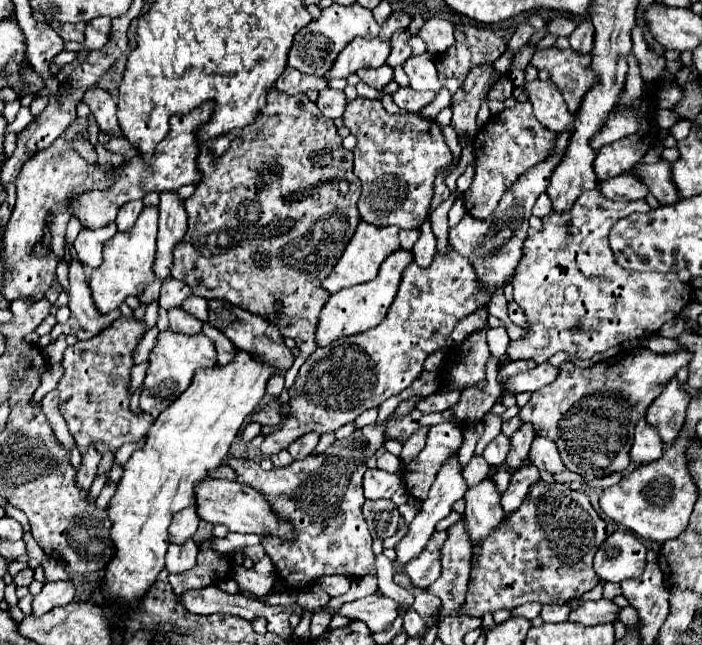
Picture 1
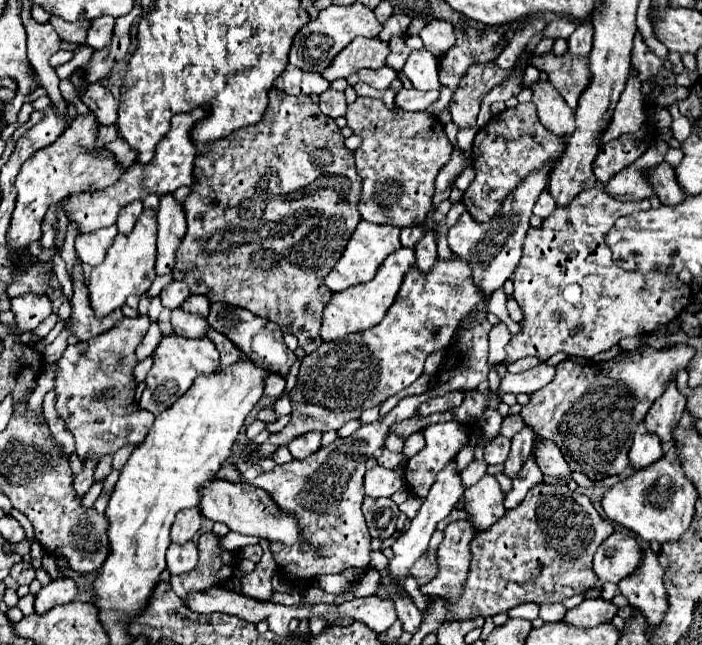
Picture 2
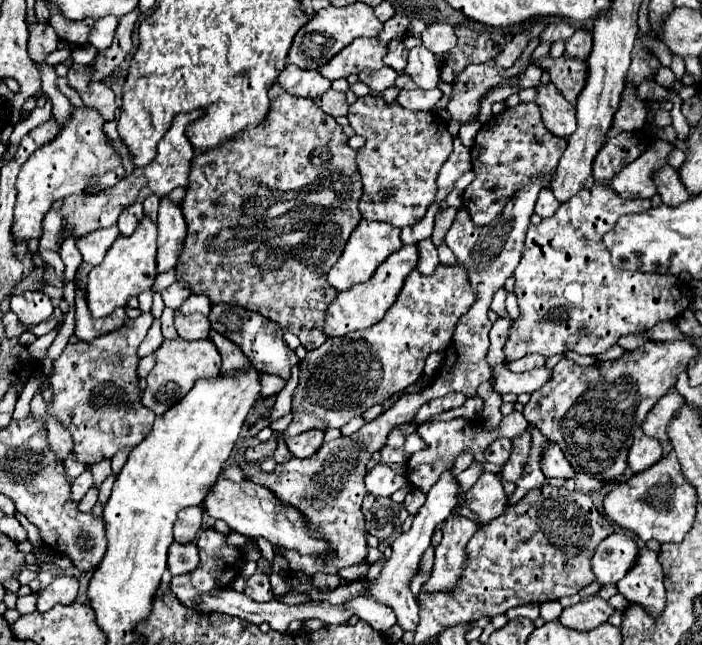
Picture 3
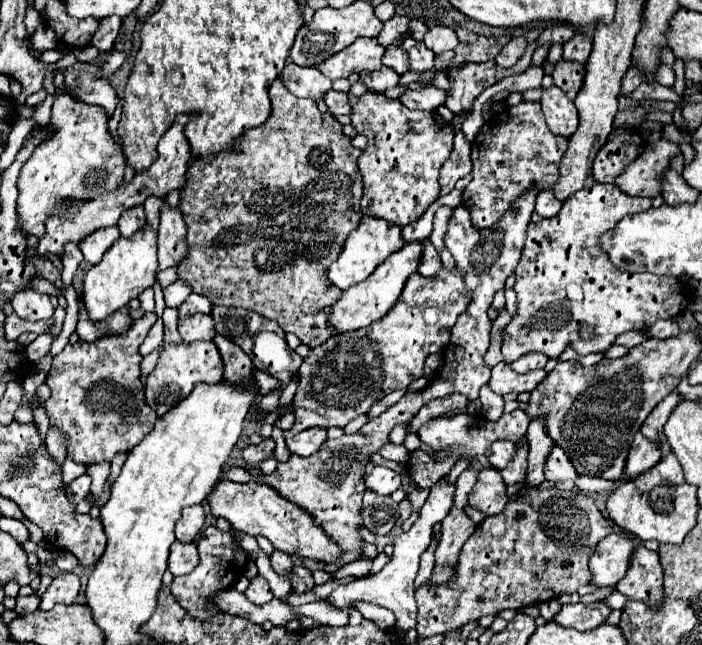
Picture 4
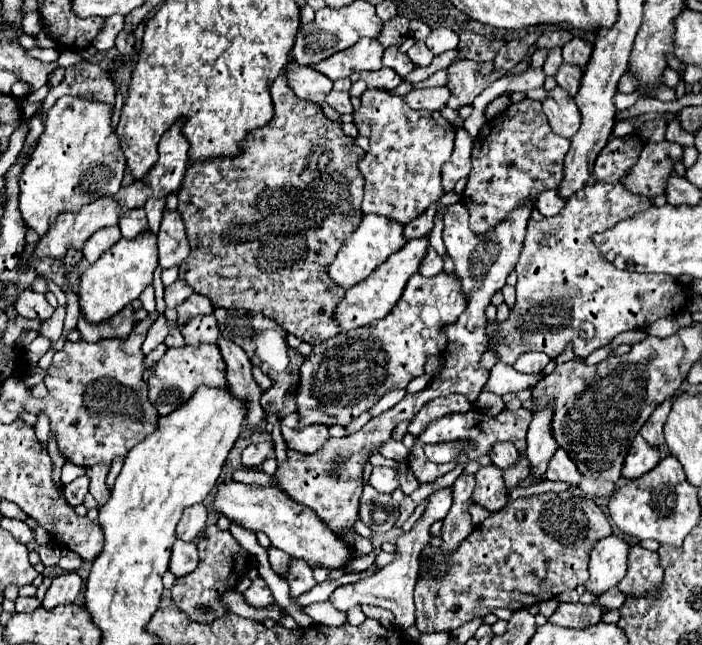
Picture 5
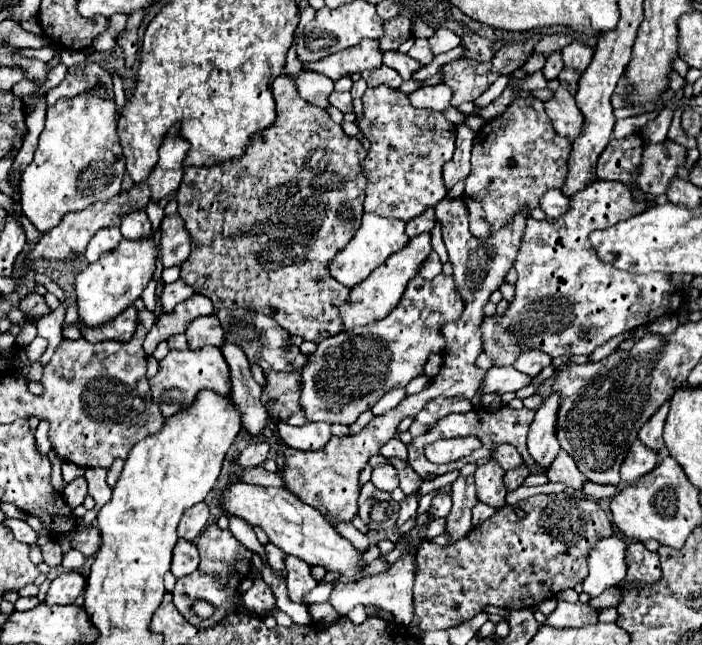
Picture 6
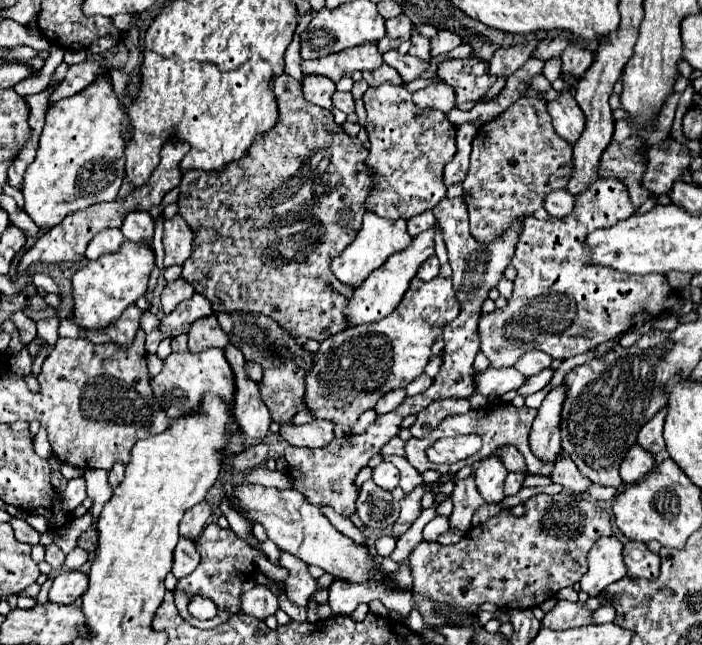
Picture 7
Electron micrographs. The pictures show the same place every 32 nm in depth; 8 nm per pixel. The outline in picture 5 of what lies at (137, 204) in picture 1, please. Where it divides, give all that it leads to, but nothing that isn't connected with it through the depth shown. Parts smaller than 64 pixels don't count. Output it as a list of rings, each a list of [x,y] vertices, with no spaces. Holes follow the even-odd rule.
[[[132,208],[132,212],[124,212],[118,228],[120,228],[124,238],[134,238],[140,232],[146,232],[148,230],[148,220],[146,220],[144,208]]]

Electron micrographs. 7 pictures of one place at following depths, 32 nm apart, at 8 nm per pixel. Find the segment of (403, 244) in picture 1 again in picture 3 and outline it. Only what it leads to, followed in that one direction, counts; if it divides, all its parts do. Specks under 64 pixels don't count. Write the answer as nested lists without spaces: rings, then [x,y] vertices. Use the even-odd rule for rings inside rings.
[[[432,204],[432,206],[428,208],[424,220],[420,220],[420,222],[404,228],[404,230],[402,230],[402,236],[400,236],[402,244],[418,244],[418,242],[424,240],[426,236],[430,236],[430,234],[432,234],[432,226],[434,226],[434,216],[436,216],[436,212],[438,212],[438,204]]]

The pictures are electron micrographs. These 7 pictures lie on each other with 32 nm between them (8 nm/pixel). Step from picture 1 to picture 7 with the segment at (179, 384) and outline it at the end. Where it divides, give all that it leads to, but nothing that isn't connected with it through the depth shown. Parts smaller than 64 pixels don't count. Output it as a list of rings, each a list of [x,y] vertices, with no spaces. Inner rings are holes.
[[[206,348],[204,352],[172,352],[164,360],[164,368],[158,376],[150,380],[152,392],[160,406],[164,408],[168,418],[178,418],[182,414],[190,414],[198,408],[200,398],[204,392],[212,392],[220,396],[224,402],[234,400],[234,376],[232,368],[228,366],[224,352],[220,348]]]

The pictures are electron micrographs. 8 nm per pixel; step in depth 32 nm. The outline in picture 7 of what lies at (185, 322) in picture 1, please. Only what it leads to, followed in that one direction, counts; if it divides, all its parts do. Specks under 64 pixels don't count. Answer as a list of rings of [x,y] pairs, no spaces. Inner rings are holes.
[[[216,314],[196,320],[188,330],[188,348],[190,352],[202,352],[204,348],[224,348],[228,344],[228,336],[222,332]]]

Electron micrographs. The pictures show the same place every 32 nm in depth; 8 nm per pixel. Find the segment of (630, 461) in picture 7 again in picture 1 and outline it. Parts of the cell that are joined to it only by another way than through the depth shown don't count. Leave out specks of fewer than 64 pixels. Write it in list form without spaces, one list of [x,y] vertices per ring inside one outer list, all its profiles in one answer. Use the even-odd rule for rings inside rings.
[[[640,420],[636,424],[636,434],[634,434],[630,458],[638,466],[648,464],[648,462],[658,460],[662,456],[662,446],[664,446],[664,442],[660,440],[660,434],[656,432],[656,428],[648,428],[648,422]]]

